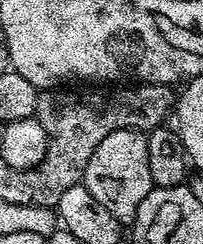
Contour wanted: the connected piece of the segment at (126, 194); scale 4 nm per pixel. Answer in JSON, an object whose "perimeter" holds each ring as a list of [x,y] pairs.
{"perimeter":[[[135,128],[115,130],[115,134],[107,134],[99,146],[95,146],[95,154],[91,154],[91,162],[87,162],[85,188],[95,194],[111,214],[115,214],[122,222],[132,221],[137,215],[143,198],[154,188],[151,167],[148,161],[148,135]]]}

